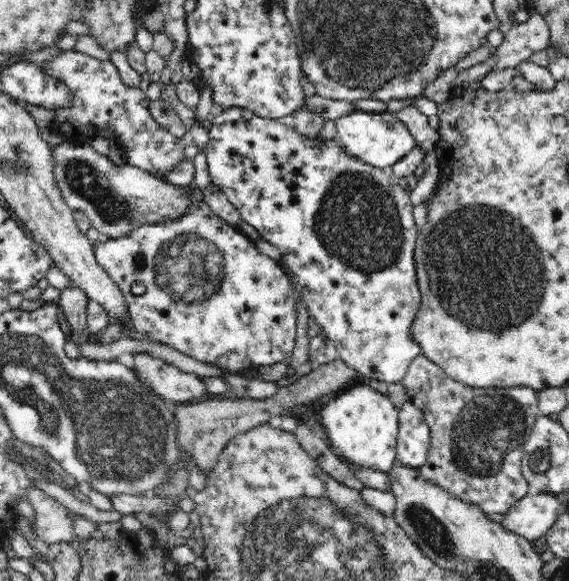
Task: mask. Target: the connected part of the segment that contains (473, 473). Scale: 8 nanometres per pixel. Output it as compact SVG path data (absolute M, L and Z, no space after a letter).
M424 354L417 355L401 381L409 401L422 410L431 432L428 459L418 473L452 494L482 508L483 512L508 513L510 507L531 492L521 475L521 459L538 417L539 397L531 387L472 387L452 379Z

